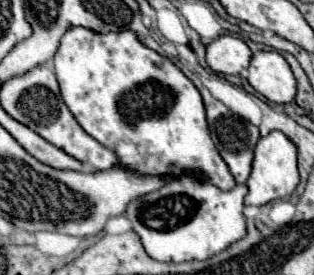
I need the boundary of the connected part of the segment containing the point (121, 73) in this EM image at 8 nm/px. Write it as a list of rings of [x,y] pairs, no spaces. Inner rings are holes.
[[[72,28],[68,30],[68,34],[64,34],[54,56],[54,64],[62,100],[66,102],[76,122],[102,146],[112,148],[124,168],[144,176],[174,178],[196,172],[220,190],[232,190],[236,186],[228,164],[222,160],[210,138],[198,88],[168,58],[140,44],[136,34],[132,34],[130,30],[98,34],[88,28]]]

